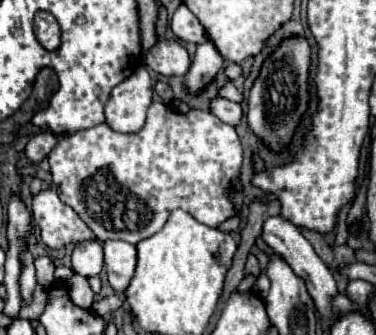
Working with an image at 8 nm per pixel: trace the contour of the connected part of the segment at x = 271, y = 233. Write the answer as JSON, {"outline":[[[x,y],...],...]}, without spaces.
{"outline":[[[272,215],[268,217],[268,221],[264,223],[264,231],[262,231],[262,239],[276,251],[282,253],[282,257],[286,257],[286,261],[290,261],[290,265],[294,265],[294,273],[302,273],[302,277],[306,277],[306,285],[310,285],[310,295],[316,303],[316,309],[320,311],[320,315],[324,319],[334,317],[332,309],[330,309],[330,299],[336,295],[336,283],[334,277],[330,273],[330,269],[320,261],[320,257],[314,253],[314,247],[302,237],[302,233],[298,231],[296,225],[292,225],[288,219],[280,217],[280,215]]]}

